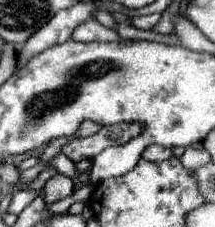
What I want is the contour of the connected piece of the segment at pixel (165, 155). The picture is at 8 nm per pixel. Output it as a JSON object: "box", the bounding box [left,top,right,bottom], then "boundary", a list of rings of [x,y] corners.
{"box":[143,145,173,161],"boundary":[[[149,145],[143,151],[143,159],[147,159],[147,161],[165,161],[165,159],[171,159],[171,157],[173,157],[171,149],[159,147],[159,145]]]}

